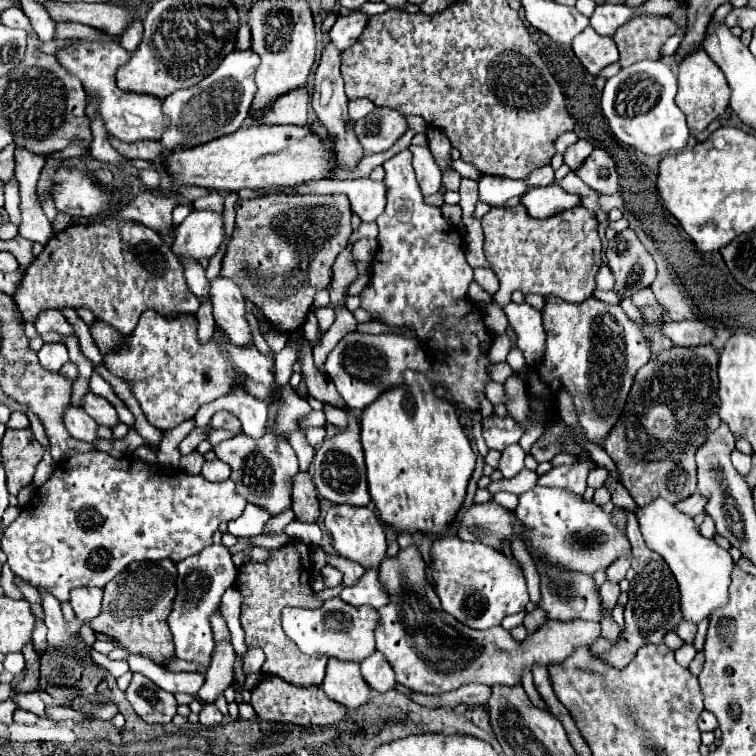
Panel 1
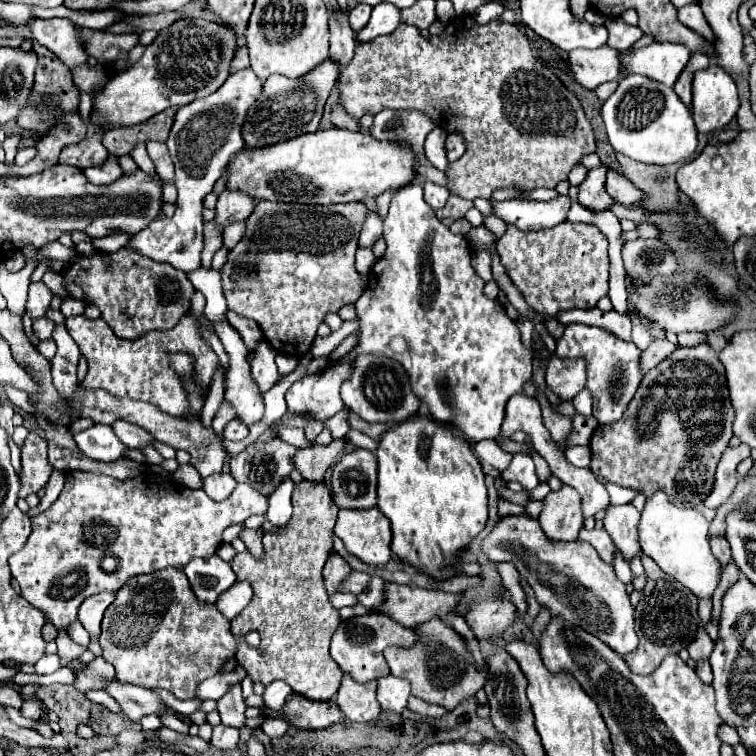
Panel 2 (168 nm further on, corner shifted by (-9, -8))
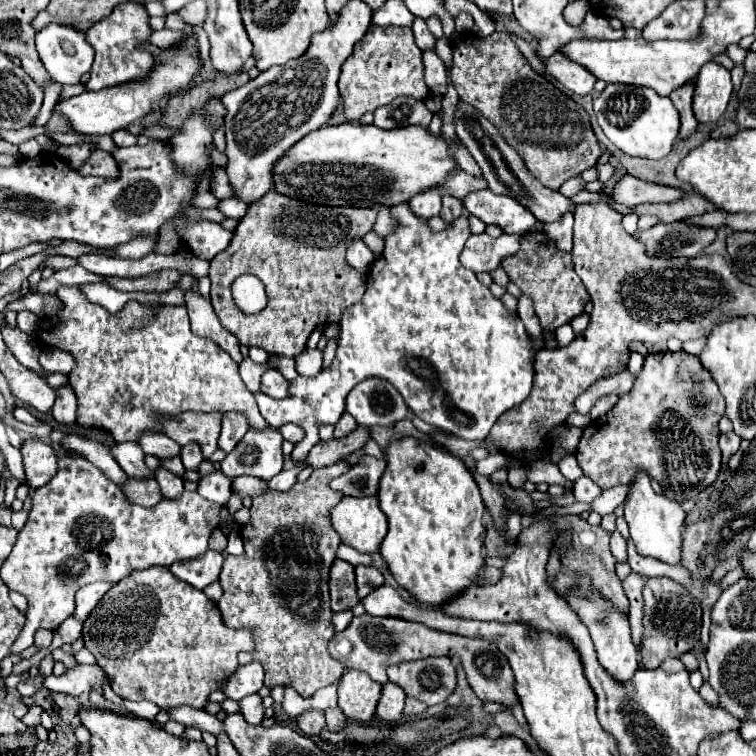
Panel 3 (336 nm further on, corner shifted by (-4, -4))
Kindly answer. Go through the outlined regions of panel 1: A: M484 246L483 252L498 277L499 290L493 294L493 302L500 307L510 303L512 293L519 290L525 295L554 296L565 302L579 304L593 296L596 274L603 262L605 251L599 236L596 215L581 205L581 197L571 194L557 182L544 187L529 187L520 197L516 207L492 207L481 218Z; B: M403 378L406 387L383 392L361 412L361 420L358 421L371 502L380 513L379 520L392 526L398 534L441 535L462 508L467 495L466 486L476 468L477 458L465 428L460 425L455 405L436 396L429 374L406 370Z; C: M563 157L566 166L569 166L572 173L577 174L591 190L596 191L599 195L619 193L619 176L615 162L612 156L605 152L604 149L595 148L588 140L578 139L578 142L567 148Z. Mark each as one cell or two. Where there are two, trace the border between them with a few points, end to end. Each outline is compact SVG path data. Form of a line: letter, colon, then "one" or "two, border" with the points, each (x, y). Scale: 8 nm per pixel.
A: two, border (520, 205), (524, 207), (528, 214), (536, 218), (547, 217), (564, 209), (580, 205)
B: one
C: two, border (595, 148), (576, 169), (575, 173)

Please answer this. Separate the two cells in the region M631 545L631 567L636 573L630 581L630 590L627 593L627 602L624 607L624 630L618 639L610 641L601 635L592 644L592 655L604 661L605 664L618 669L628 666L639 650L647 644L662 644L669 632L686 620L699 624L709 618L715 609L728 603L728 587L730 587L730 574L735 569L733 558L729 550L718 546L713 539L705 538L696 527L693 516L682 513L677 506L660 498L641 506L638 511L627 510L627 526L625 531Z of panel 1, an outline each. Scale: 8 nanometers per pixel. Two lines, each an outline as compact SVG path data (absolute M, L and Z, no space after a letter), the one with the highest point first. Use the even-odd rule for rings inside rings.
M664 498L639 507L635 513L647 548L663 558L678 583L683 620L699 624L709 618L715 609L728 603L730 574L735 569L729 550L702 536L694 517L682 513Z
M627 510L627 526L625 531L631 545L631 567L636 573L633 581L630 581L630 590L627 593L627 602L624 607L624 630L618 635L618 639L610 641L601 635L592 644L592 655L604 661L605 664L615 666L618 669L628 666L639 650L647 644L662 644L665 636L683 622L683 614L680 605L679 586L675 582L670 568L663 558L646 546L644 538L636 519L636 513Z

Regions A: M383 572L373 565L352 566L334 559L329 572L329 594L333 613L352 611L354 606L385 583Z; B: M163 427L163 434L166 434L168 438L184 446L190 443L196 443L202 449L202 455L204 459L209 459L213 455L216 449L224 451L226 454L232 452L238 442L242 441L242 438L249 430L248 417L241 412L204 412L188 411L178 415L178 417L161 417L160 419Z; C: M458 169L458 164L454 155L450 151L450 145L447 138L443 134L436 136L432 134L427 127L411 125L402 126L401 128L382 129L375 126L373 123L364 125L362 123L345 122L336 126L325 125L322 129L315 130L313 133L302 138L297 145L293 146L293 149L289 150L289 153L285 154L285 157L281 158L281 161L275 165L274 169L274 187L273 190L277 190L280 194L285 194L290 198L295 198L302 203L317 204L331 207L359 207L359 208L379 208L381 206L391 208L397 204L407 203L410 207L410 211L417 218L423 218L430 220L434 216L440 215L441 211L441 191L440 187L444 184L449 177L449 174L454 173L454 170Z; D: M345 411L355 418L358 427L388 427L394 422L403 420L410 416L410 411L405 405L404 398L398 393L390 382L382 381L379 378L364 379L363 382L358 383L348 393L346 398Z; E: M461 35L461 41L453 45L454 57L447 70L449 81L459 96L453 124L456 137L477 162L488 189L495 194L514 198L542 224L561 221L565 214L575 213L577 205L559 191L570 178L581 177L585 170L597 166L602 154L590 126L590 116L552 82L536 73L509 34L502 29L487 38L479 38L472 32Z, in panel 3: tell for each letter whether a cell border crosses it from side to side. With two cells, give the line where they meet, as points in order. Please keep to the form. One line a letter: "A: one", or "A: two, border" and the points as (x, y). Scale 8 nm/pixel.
A: two, border (355, 566), (356, 593), (361, 598)
B: two, border (223, 413), (216, 442), (218, 448)
C: two, border (439, 188), (433, 187), (418, 192), (407, 203)
D: one
E: two, border (459, 101), (461, 100), (473, 105), (517, 152), (527, 169), (544, 186), (558, 191)

